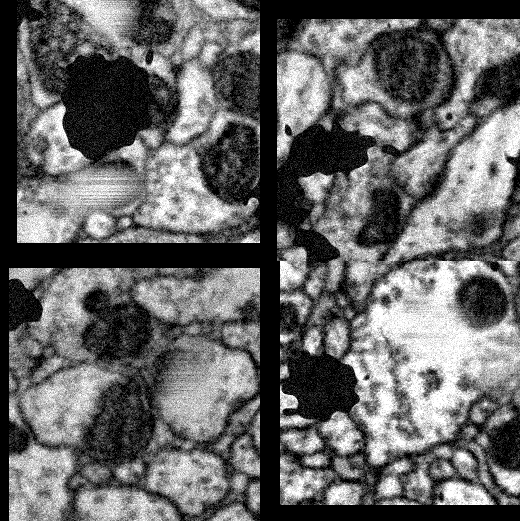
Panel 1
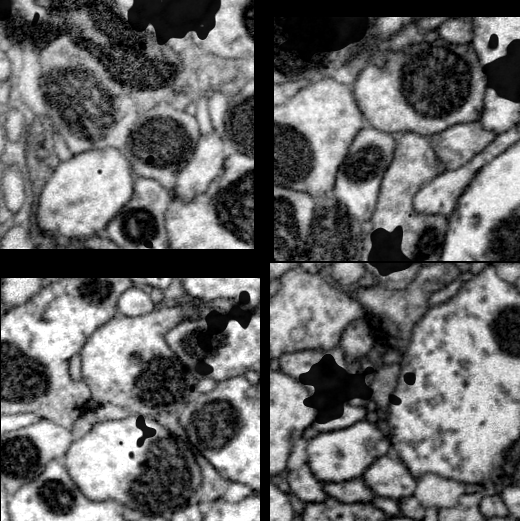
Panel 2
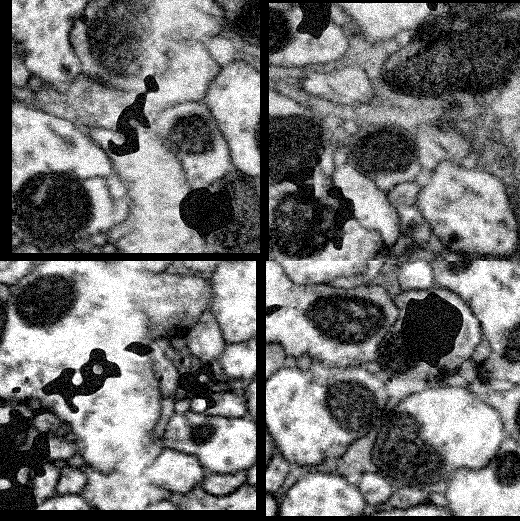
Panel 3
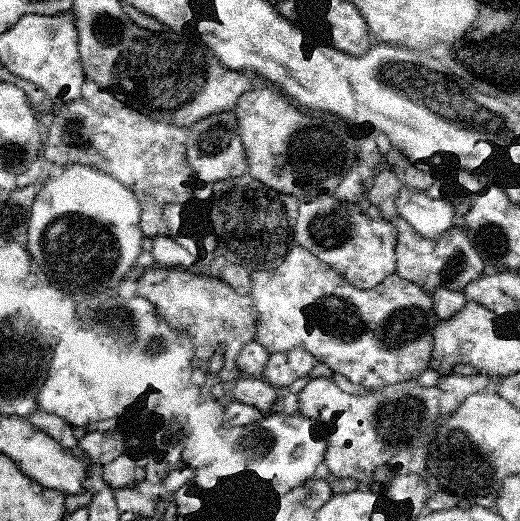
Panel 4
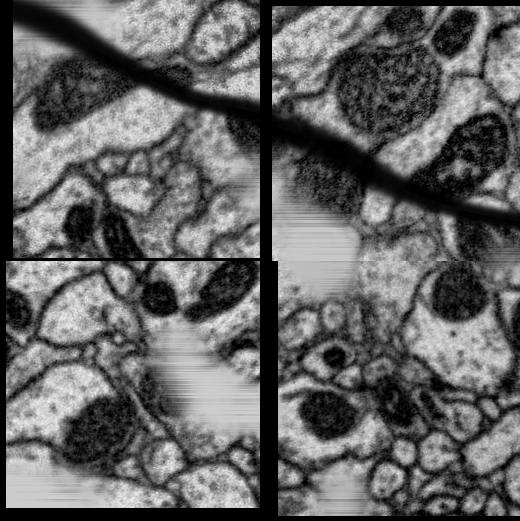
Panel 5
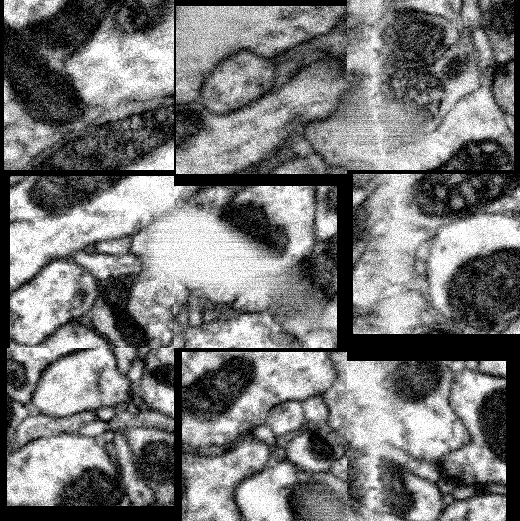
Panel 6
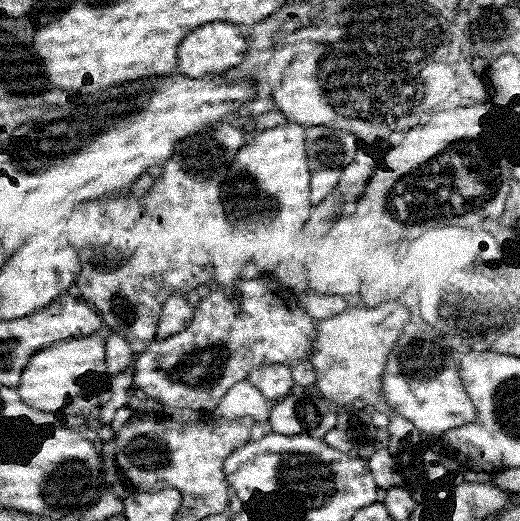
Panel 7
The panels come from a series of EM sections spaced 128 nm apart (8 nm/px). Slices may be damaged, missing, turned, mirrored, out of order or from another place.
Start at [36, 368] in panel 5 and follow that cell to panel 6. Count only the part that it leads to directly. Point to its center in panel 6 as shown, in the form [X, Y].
[37, 426]

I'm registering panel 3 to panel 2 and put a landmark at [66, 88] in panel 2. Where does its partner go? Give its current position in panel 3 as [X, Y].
[476, 92]

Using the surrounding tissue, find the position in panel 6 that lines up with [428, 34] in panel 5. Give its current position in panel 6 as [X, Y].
[435, 57]

